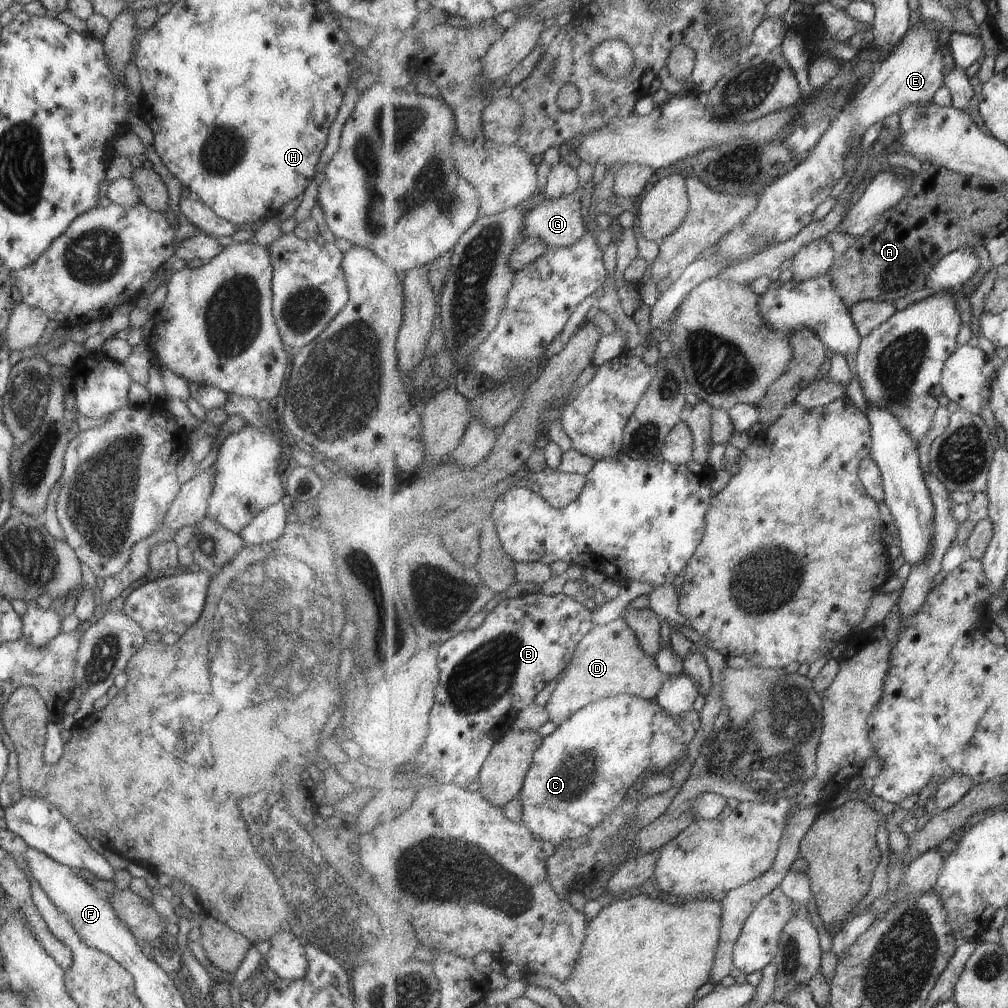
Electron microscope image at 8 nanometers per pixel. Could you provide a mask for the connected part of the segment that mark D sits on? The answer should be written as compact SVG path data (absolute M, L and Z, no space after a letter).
M623 617L606 625L597 625L579 643L574 657L561 676L549 701L546 703L550 720L560 727L578 710L592 702L631 694L647 701L658 698L665 675L656 664L656 658L647 655Z

